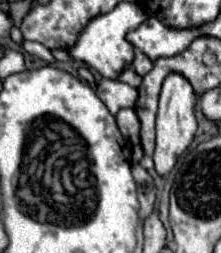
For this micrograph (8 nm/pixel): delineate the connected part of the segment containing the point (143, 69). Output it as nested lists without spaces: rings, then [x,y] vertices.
[[[137,52],[137,54],[135,54],[135,60],[133,60],[133,64],[131,64],[131,68],[133,68],[139,76],[145,76],[145,74],[153,68],[153,62],[149,62],[149,58],[143,56],[143,52]]]

